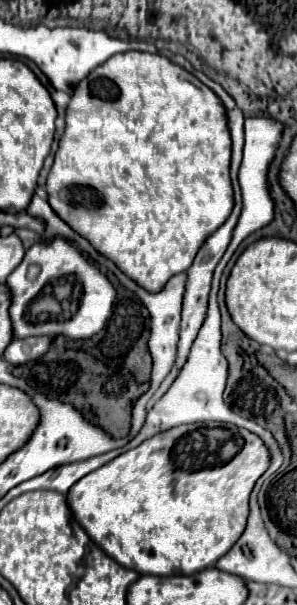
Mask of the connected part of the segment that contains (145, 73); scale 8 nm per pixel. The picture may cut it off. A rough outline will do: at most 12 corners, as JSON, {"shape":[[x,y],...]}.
{"shape":[[118,53],[48,203],[148,293],[234,207],[212,89]]}

